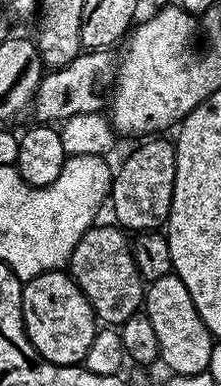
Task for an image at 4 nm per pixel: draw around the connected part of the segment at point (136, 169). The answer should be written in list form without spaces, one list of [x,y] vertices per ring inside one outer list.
[[[151,137],[114,172],[109,207],[115,210],[114,222],[131,233],[151,233],[167,222],[175,184],[175,145],[167,137]]]

